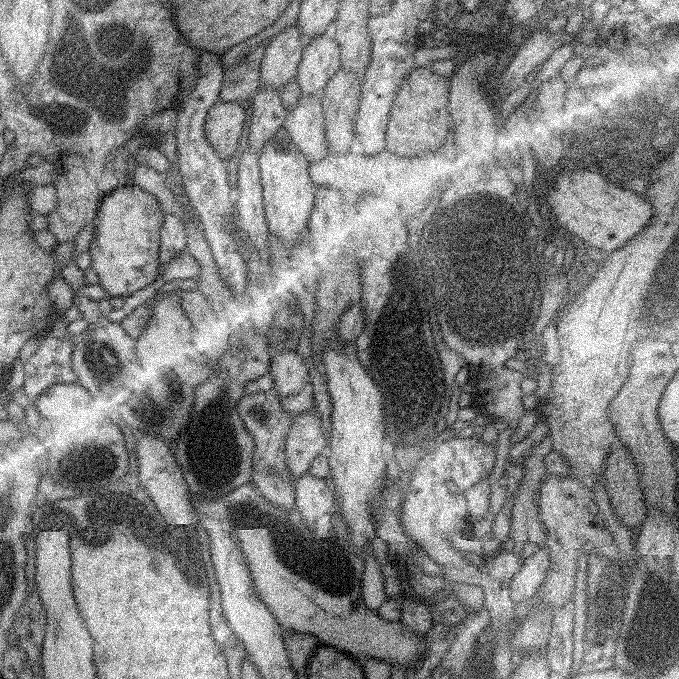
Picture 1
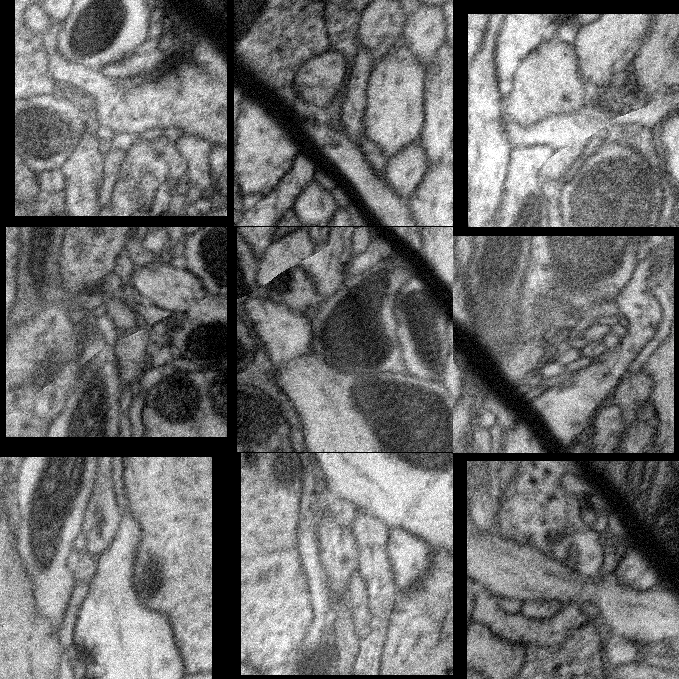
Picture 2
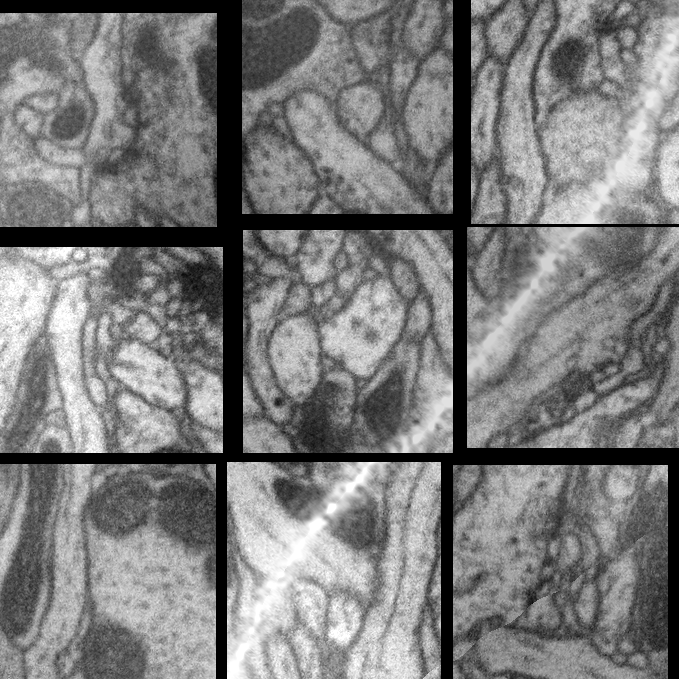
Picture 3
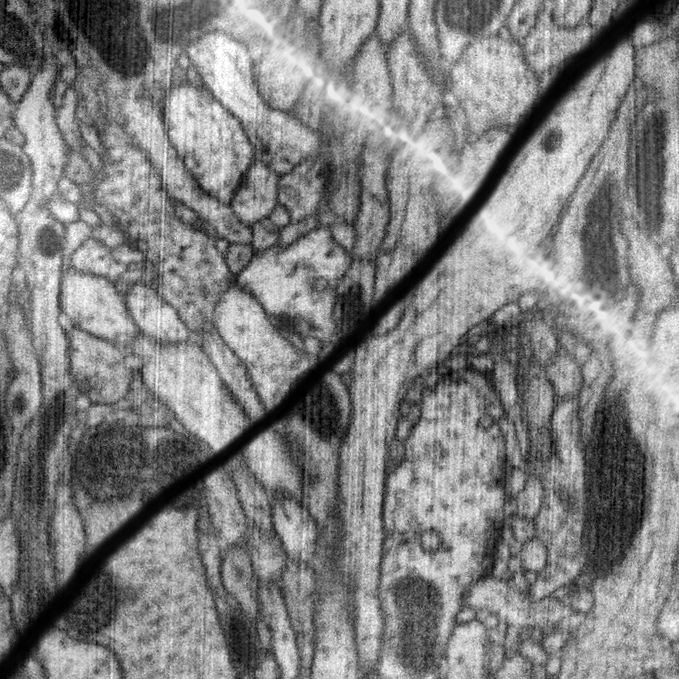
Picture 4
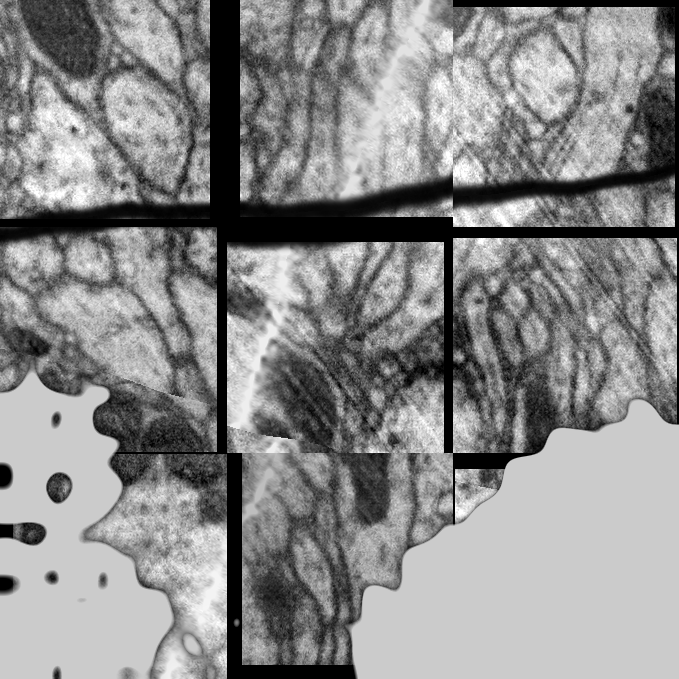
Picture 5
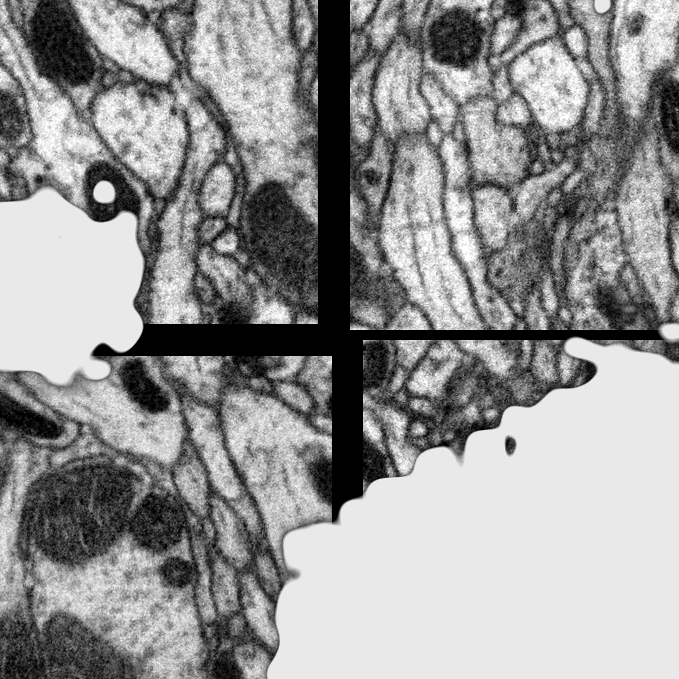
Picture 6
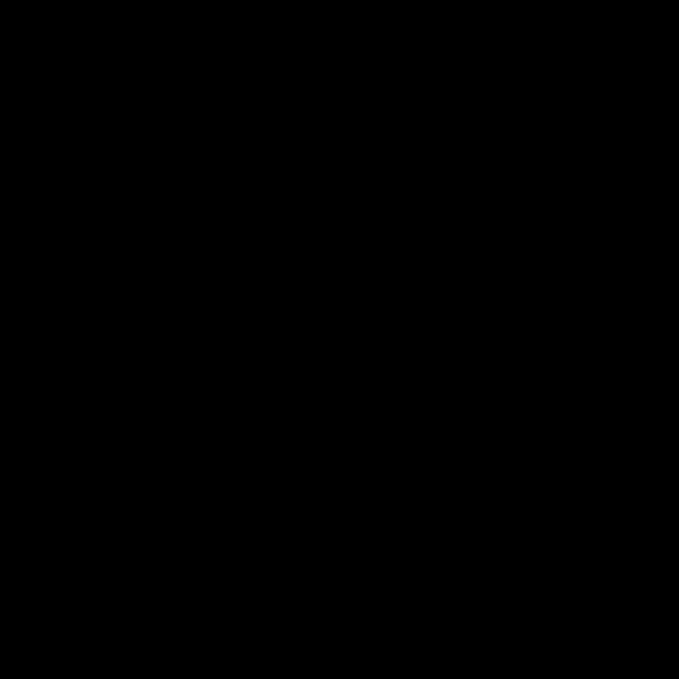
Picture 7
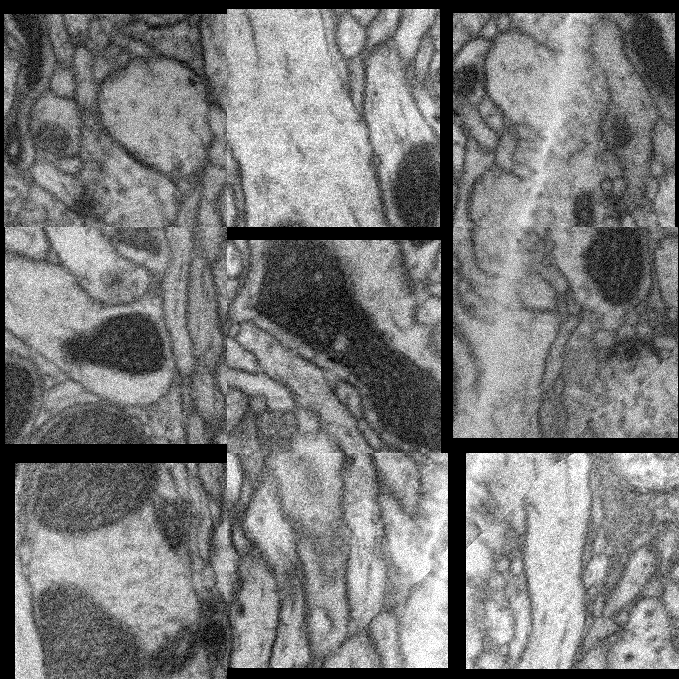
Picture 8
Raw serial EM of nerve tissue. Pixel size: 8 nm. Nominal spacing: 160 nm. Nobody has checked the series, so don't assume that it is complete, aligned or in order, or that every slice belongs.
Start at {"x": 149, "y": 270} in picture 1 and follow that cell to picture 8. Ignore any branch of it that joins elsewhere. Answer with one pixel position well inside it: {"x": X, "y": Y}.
{"x": 157, "y": 109}

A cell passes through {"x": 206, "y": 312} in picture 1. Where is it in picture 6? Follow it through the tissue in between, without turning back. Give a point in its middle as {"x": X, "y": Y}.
{"x": 218, "y": 190}

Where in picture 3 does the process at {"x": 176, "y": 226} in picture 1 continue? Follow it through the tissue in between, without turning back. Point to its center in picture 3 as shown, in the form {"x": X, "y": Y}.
{"x": 265, "y": 303}

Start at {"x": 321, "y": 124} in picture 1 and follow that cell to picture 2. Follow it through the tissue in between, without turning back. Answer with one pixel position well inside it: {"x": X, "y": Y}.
{"x": 425, "y": 31}

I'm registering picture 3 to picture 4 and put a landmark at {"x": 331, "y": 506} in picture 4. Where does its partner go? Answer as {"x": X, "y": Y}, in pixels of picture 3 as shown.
{"x": 372, "y": 571}

